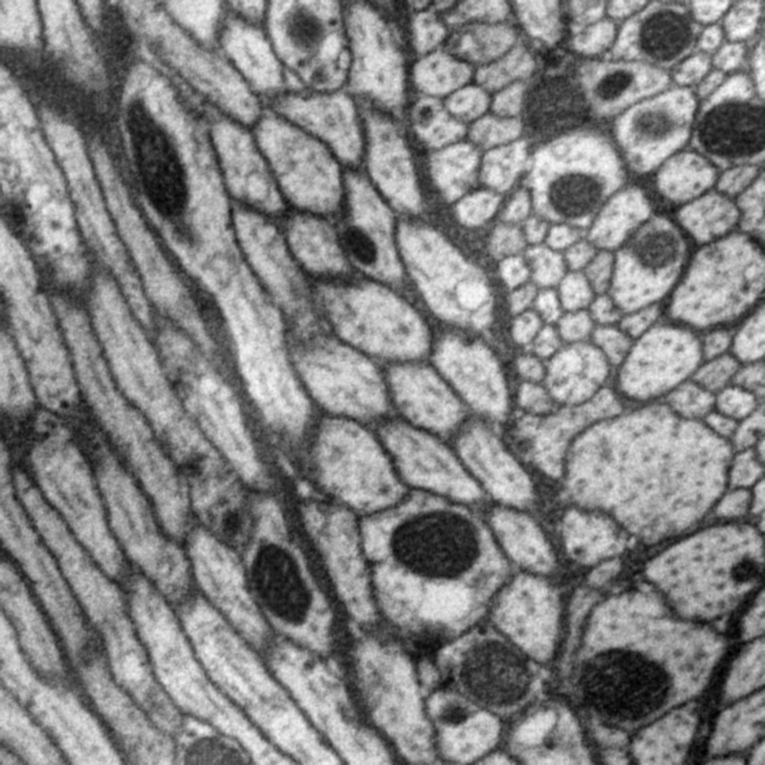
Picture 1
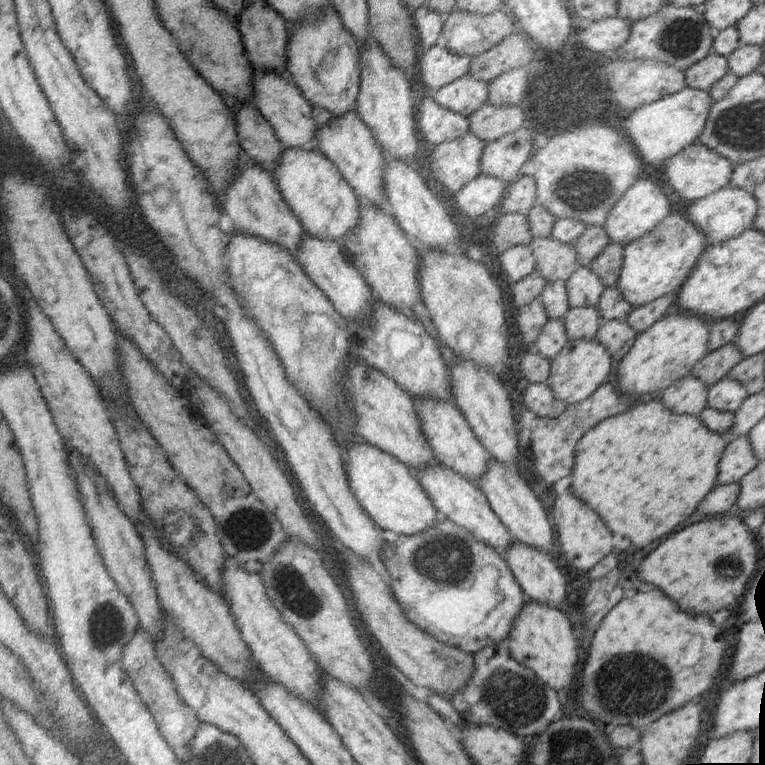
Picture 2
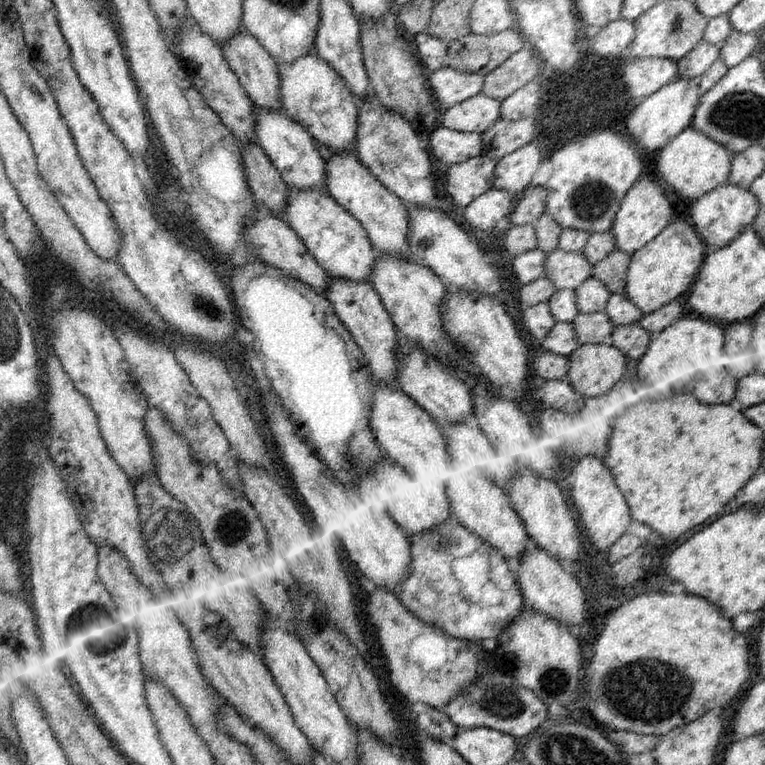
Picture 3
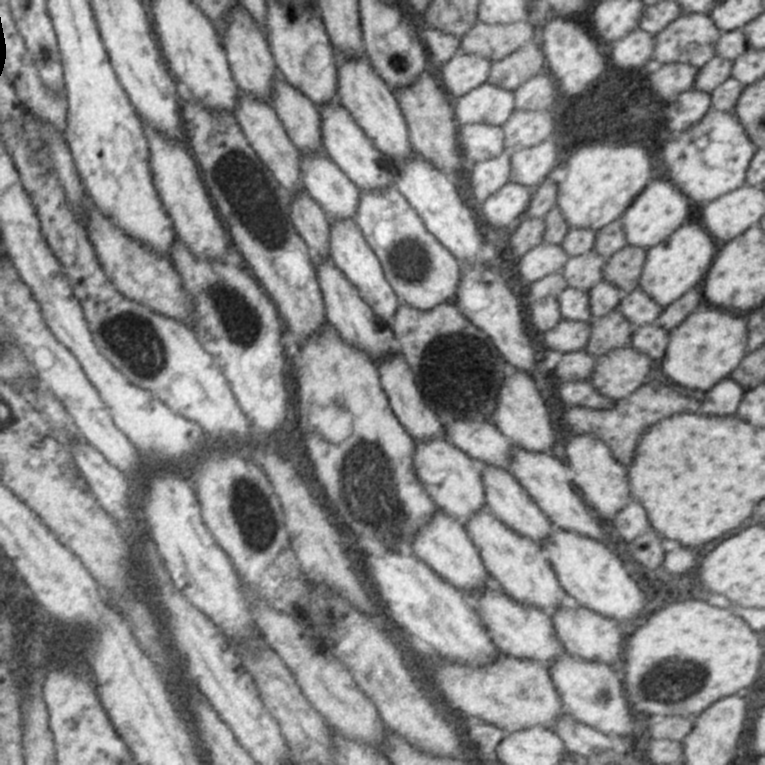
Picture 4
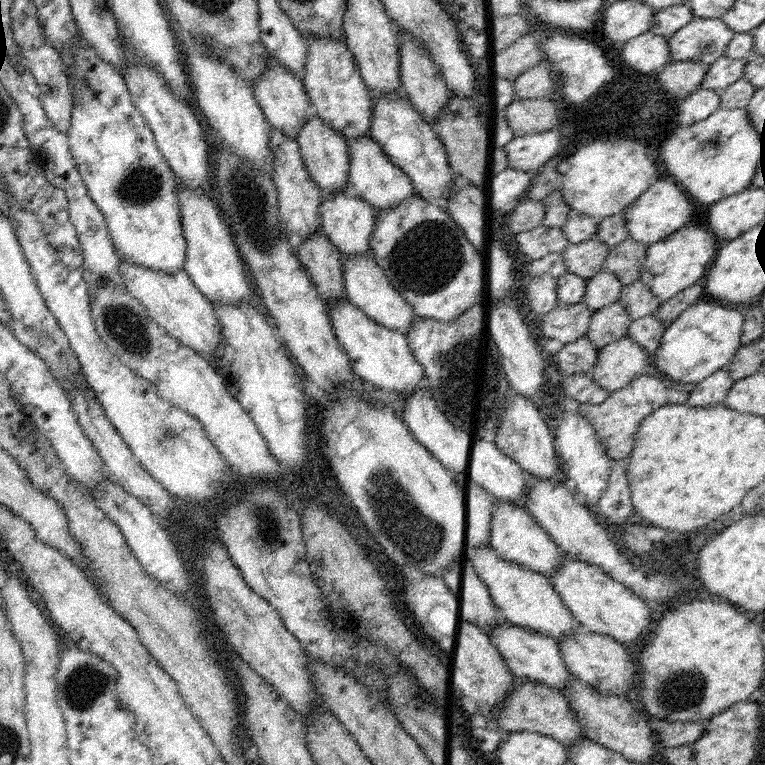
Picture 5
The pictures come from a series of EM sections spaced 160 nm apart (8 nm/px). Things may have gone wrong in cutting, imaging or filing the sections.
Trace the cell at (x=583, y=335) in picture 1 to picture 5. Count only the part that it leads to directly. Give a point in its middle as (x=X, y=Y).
(x=611, y=323)

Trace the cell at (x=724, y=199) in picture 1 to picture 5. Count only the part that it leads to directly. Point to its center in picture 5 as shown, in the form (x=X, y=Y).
(x=739, y=215)

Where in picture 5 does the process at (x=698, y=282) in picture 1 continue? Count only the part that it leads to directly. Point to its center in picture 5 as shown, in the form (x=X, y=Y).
(x=743, y=270)

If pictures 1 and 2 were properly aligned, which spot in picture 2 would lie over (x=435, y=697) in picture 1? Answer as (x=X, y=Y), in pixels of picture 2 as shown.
(x=444, y=709)

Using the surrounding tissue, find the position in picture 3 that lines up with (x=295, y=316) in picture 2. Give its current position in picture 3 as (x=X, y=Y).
(x=300, y=325)

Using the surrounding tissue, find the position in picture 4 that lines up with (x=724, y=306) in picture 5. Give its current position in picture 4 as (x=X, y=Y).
(x=732, y=308)

